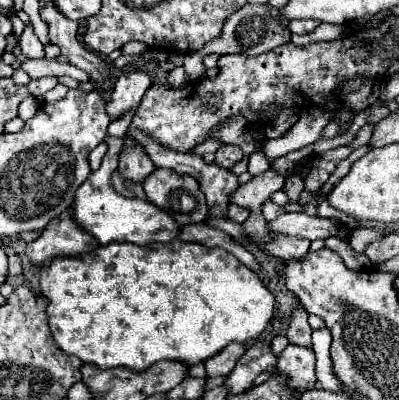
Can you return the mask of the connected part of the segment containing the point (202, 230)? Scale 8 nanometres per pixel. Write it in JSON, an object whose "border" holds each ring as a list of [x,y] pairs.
{"border":[[[200,223],[200,225],[186,225],[186,227],[182,227],[180,239],[202,243],[202,245],[208,245],[208,247],[224,247],[228,253],[236,255],[242,263],[246,263],[252,271],[258,271],[258,263],[256,263],[254,255],[250,251],[246,251],[240,243],[236,243],[228,233],[224,233],[220,229],[208,227],[204,223]]]}

